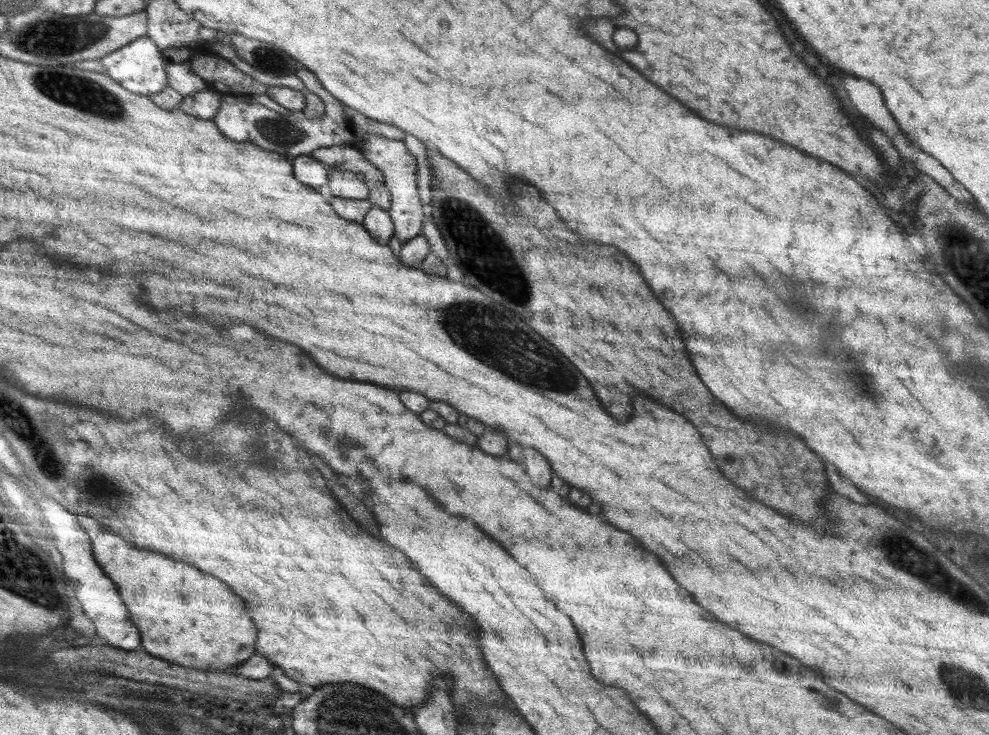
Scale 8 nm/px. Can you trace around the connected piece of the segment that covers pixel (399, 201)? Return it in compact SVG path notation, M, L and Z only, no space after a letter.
M377 134L367 136L362 154L368 162L374 164L383 173L385 186L391 192L389 215L394 225L394 237L400 241L400 244L404 244L420 235L426 208L420 202L416 187L417 162L414 156L407 151L406 145L402 141L384 138Z

